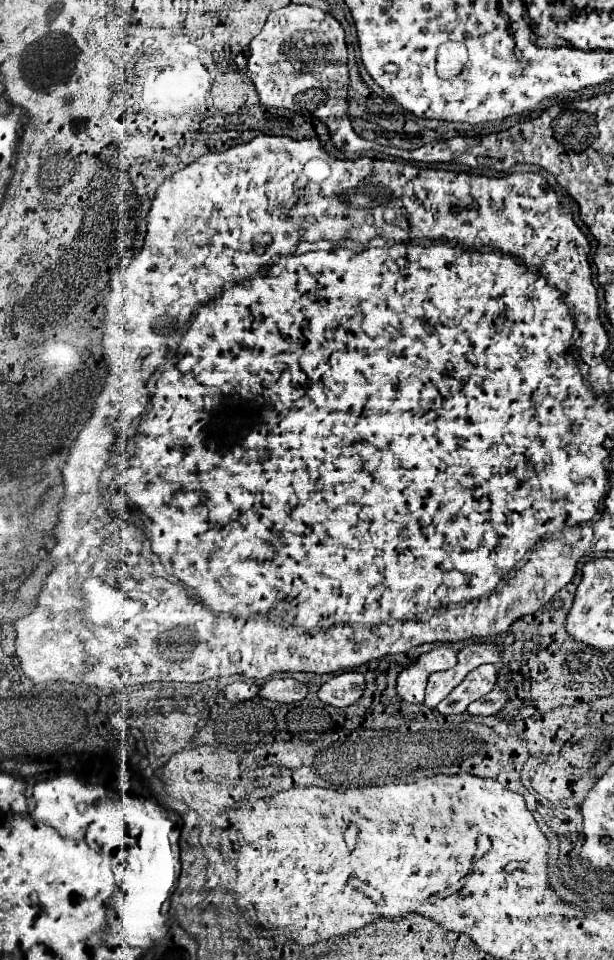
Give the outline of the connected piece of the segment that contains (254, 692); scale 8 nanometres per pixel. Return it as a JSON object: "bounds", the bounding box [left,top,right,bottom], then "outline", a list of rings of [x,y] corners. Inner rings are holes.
{"bounds":[224,681,260,703],"outline":[[[234,681],[224,689],[224,695],[234,703],[254,699],[258,697],[258,693],[260,693],[258,683],[248,683],[248,681]]]}

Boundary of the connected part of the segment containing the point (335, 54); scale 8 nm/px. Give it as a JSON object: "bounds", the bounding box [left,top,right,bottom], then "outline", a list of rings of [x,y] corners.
{"bounds":[248,5,380,157],"outline":[[[288,5],[268,15],[264,29],[252,39],[248,79],[254,83],[264,107],[284,107],[322,121],[328,127],[330,143],[338,151],[348,147],[348,157],[358,157],[380,147],[352,133],[348,111],[344,109],[348,89],[346,61],[344,29],[332,15],[306,5]]]}

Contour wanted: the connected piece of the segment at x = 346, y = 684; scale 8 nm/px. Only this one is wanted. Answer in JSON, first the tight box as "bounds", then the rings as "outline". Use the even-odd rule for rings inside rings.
{"bounds":[318,671,366,707],"outline":[[[348,671],[336,677],[330,677],[318,691],[318,699],[332,707],[348,707],[356,703],[360,695],[360,687],[366,687],[362,673]]]}

